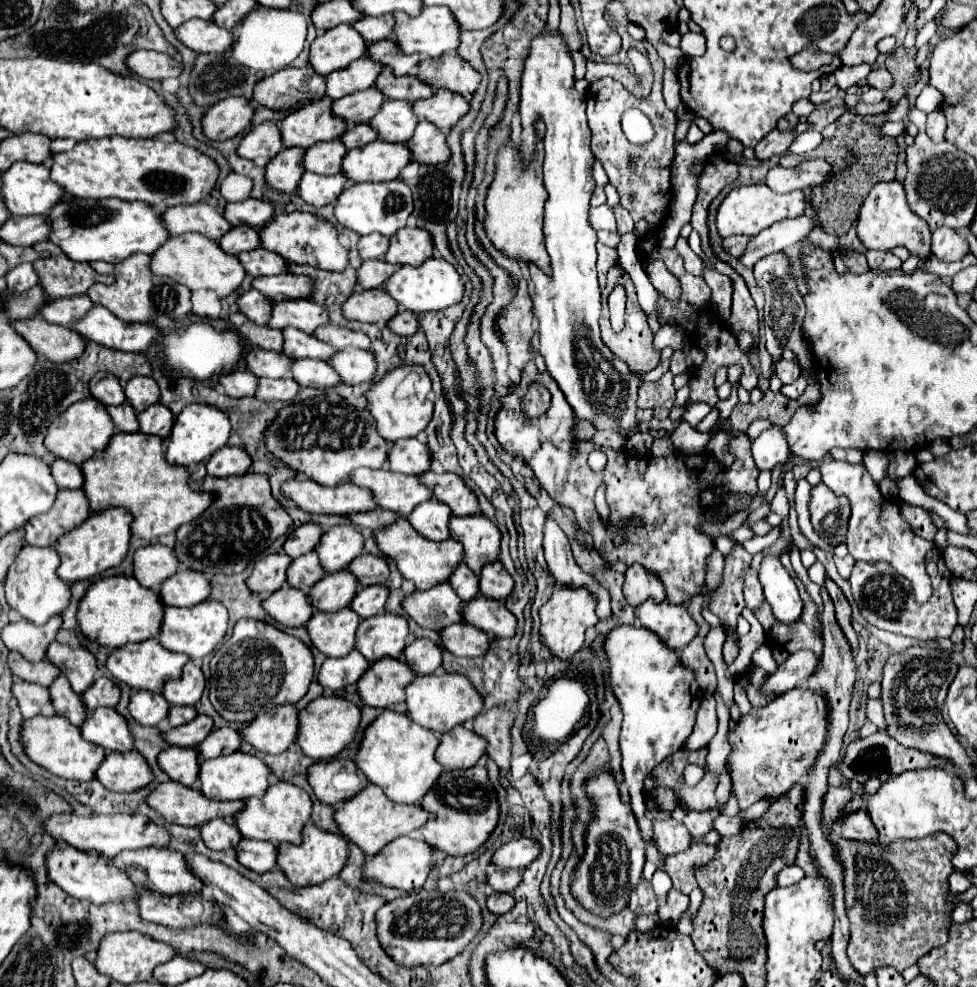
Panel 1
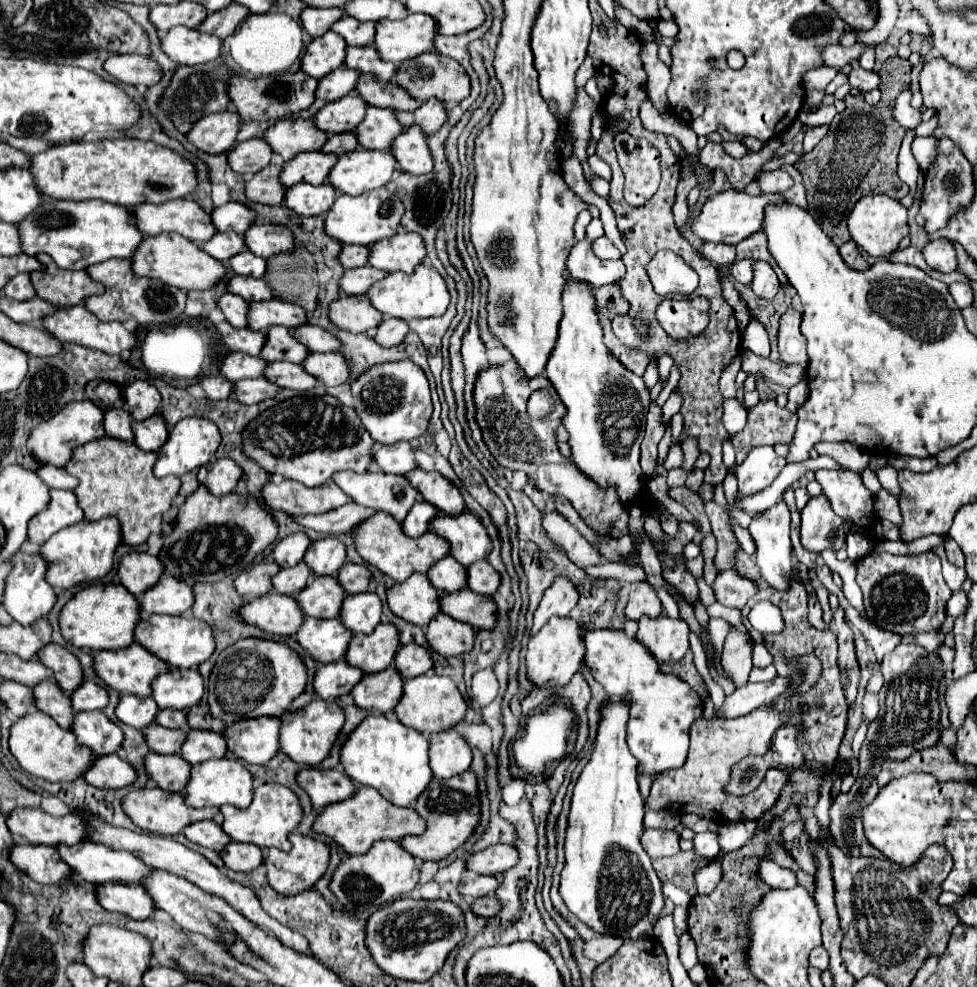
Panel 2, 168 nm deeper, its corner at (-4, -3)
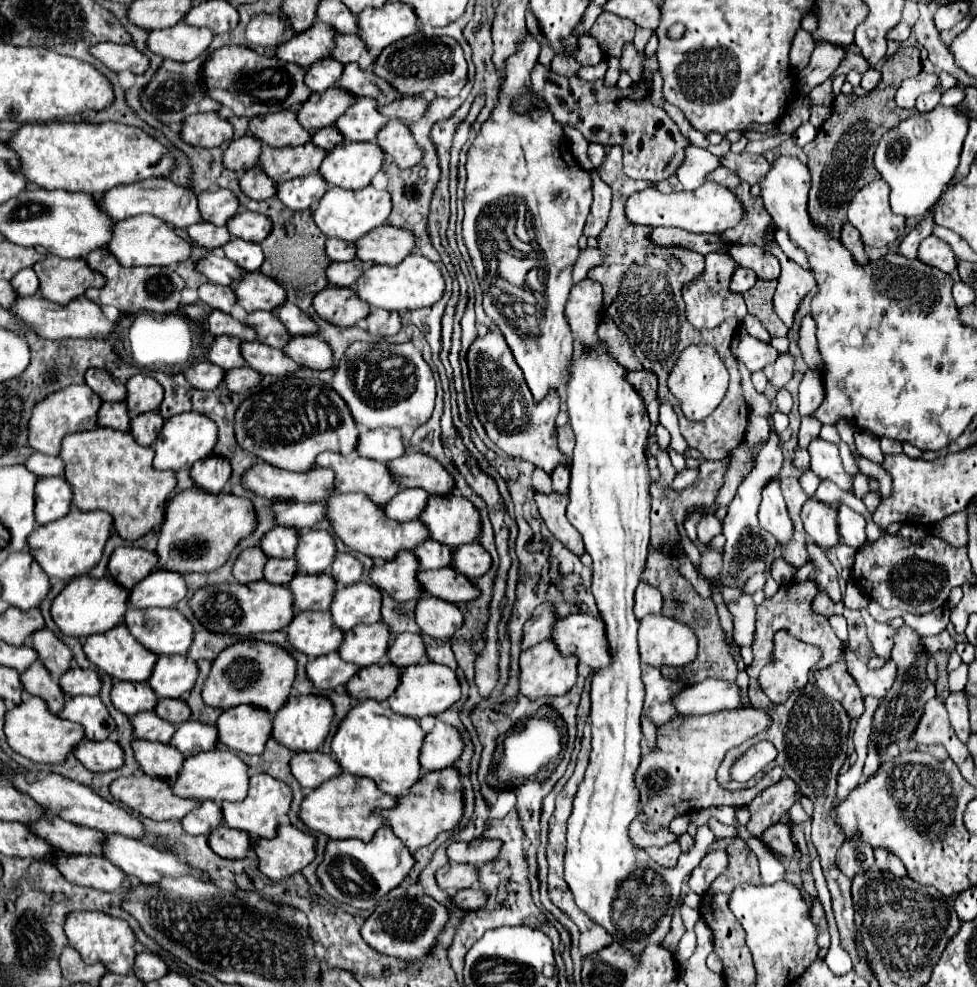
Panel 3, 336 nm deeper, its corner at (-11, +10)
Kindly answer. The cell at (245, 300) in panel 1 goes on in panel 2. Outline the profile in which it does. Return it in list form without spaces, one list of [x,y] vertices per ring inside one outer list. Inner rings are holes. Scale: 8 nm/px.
[[[224,294],[218,300],[218,308],[224,312],[226,320],[236,326],[236,328],[246,328],[248,326],[248,308],[250,304],[236,294]]]

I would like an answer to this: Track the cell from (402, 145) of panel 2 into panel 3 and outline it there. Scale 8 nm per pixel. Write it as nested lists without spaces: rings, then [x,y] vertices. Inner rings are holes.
[[[399,119],[387,121],[387,127],[383,127],[383,131],[377,135],[377,145],[385,153],[385,162],[388,162],[389,155],[399,169],[415,167],[423,157],[423,151],[411,137],[409,127],[405,127]]]

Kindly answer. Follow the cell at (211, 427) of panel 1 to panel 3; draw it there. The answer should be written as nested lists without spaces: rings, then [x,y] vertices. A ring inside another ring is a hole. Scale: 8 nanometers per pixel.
[[[201,413],[175,415],[169,421],[165,421],[157,441],[153,443],[153,451],[155,451],[153,467],[155,469],[171,469],[171,471],[189,469],[195,461],[209,457],[215,443],[217,443],[217,425],[211,419],[207,419]]]

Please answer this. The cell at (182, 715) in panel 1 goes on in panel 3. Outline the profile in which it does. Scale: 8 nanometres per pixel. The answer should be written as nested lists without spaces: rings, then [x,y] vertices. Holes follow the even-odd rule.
[[[171,698],[159,699],[155,705],[155,713],[173,725],[179,725],[191,717],[191,709],[185,701]]]

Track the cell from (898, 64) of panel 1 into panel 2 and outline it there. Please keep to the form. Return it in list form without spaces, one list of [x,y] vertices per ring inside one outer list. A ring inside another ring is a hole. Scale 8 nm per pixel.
[[[900,56],[888,58],[880,68],[880,92],[882,98],[876,104],[876,110],[866,104],[866,108],[852,108],[852,98],[846,96],[846,110],[836,114],[830,132],[802,158],[794,164],[794,168],[802,174],[808,198],[808,212],[820,224],[820,228],[832,238],[836,246],[852,240],[846,224],[848,212],[854,204],[870,194],[886,194],[896,200],[902,200],[910,188],[896,174],[896,156],[906,136],[906,128],[902,128],[894,116],[894,102],[900,92],[908,90],[912,64]]]

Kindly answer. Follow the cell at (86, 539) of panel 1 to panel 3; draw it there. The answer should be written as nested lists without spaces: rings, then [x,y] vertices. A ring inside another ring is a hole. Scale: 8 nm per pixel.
[[[71,509],[63,519],[37,527],[27,537],[27,549],[49,577],[73,579],[79,575],[87,575],[103,555],[103,547],[105,541],[109,539],[111,523],[113,517],[107,511],[83,513],[79,509]]]

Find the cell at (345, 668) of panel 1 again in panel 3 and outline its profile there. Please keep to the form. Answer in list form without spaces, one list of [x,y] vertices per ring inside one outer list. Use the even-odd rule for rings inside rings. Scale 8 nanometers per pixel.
[[[331,653],[323,655],[323,659],[311,659],[305,671],[315,689],[335,689],[345,685],[359,671],[359,667],[343,661],[339,653]]]

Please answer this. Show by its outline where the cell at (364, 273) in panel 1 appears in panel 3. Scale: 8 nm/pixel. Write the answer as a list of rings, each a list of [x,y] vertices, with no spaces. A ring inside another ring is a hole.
[[[357,259],[345,261],[345,263],[331,263],[327,267],[327,281],[335,287],[351,287],[355,285],[361,269],[371,267],[373,263],[361,263]]]

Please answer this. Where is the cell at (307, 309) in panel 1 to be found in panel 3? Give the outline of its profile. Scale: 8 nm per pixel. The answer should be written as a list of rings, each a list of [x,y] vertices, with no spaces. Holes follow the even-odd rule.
[[[243,273],[239,285],[233,287],[237,295],[237,303],[247,311],[257,311],[257,307],[269,307],[263,311],[273,311],[281,303],[285,303],[285,291],[271,277],[263,273]]]

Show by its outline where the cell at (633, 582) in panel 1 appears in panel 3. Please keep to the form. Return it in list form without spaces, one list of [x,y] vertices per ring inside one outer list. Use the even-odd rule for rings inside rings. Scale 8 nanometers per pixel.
[[[641,581],[635,591],[635,617],[637,617],[637,621],[641,621],[645,615],[659,613],[661,607],[663,607],[661,593],[655,587]]]

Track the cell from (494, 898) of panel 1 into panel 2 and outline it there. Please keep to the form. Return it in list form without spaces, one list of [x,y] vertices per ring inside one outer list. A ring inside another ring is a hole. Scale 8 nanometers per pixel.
[[[484,896],[484,898],[472,902],[472,910],[478,916],[492,918],[492,916],[496,916],[496,912],[500,912],[500,902],[496,900],[496,896]]]

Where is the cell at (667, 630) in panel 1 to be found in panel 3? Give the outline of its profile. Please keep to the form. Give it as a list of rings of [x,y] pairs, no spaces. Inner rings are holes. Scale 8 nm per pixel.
[[[647,615],[639,625],[641,663],[651,667],[683,667],[697,655],[695,633],[661,615]]]

